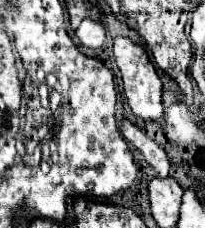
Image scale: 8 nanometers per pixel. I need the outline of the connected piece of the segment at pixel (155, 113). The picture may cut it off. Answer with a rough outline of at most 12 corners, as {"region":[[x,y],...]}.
{"region":[[125,37],[113,45],[135,117],[163,119],[161,79],[147,51]]}

